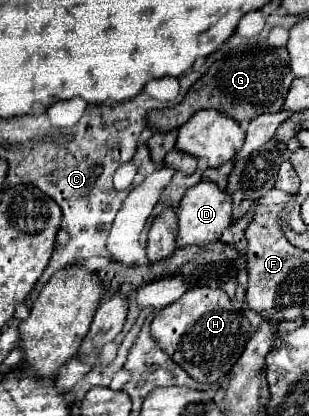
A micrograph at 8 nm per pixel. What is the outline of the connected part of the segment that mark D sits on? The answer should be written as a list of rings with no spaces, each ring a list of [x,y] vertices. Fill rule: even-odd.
[[[203,180],[199,184],[195,184],[193,188],[189,188],[189,192],[185,192],[177,216],[179,216],[179,236],[177,236],[177,246],[191,246],[191,244],[209,244],[213,240],[221,240],[221,234],[231,226],[233,222],[233,202],[231,196],[227,192],[223,192],[215,182],[211,180]]]

